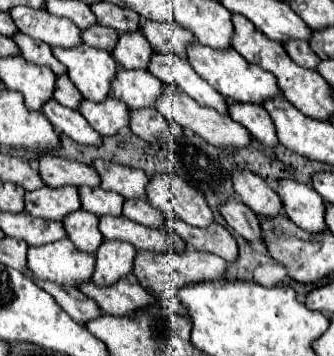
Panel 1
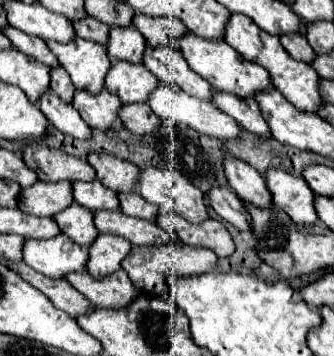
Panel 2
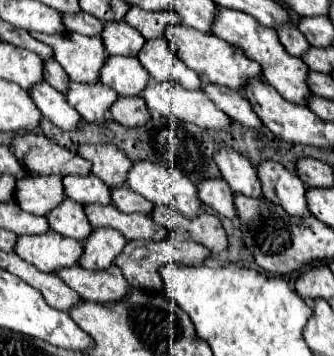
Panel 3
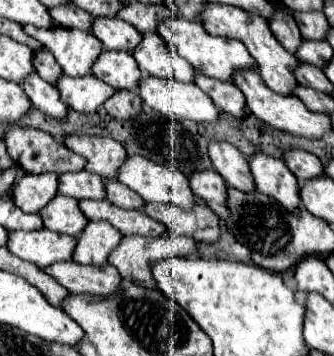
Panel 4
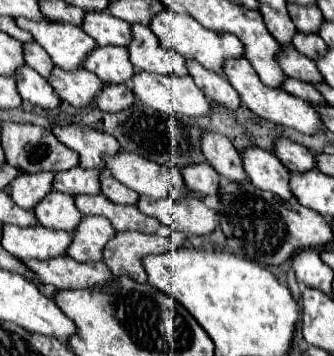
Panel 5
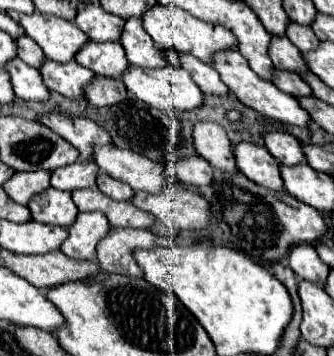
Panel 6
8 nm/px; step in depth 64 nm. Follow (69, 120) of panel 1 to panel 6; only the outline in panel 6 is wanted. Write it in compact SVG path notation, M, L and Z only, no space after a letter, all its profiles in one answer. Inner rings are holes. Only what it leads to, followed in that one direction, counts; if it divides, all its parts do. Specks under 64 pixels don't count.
M16 58L12 64L8 64L8 72L12 76L12 86L18 98L36 100L36 102L50 100L50 90L44 86L42 76L36 68L28 68L28 64Z

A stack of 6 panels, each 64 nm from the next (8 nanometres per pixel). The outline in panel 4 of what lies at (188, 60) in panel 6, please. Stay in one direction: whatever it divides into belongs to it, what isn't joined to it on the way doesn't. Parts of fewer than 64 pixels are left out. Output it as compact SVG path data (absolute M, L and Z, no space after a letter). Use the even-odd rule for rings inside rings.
M196 74L196 84L214 100L214 104L224 110L226 114L232 114L234 118L244 118L248 116L246 110L246 100L244 94L236 84L224 84L206 76Z

